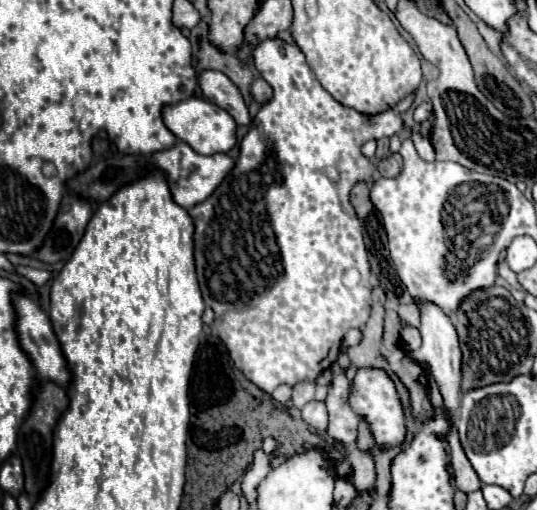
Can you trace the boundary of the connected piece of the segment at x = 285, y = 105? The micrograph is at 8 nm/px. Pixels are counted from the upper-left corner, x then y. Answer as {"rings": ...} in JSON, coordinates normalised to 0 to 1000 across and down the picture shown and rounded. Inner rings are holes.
{"rings":[[[501,75],[486,82],[482,90],[471,94],[471,118],[486,149],[508,169],[508,192],[482,216],[475,227],[475,243],[467,255],[456,263],[449,278],[449,302],[441,310],[441,322],[434,337],[412,357],[412,365],[374,400],[352,408],[356,427],[363,431],[363,518],[367,518],[367,541],[371,541],[371,561],[374,576],[385,600],[397,604],[400,612],[400,647],[408,663],[415,667],[419,682],[426,686],[426,698],[434,714],[490,769],[505,773],[520,753],[553,753],[553,749],[587,749],[590,737],[609,725],[631,698],[635,667],[639,655],[654,643],[672,643],[691,612],[691,553],[687,553],[687,506],[683,506],[683,486],[676,475],[676,447],[672,435],[650,396],[650,373],[669,357],[669,353],[691,353],[695,341],[695,322],[687,310],[672,302],[672,282],[683,275],[702,275],[709,267],[728,271],[732,263],[743,263],[750,255],[750,231],[736,224],[732,216],[709,220],[702,227],[680,227],[669,224],[657,212],[635,208],[587,153],[583,137],[575,133],[564,102],[549,86],[531,86],[516,75]]]}

